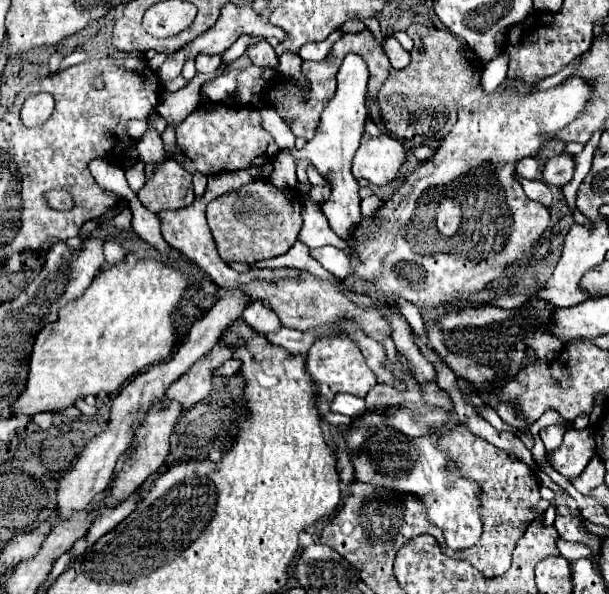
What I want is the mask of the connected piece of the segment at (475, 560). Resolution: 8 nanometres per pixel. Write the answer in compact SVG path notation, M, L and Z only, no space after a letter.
M464 424L454 426L448 434L440 436L438 448L452 456L456 468L462 472L464 478L474 480L480 486L480 520L482 520L482 534L480 540L460 550L460 558L468 560L476 570L480 570L486 578L500 576L508 572L510 558L516 542L528 528L528 524L536 518L536 506L540 500L540 486L534 470L516 458L514 454L496 448L494 444L486 442L484 438L472 434Z

